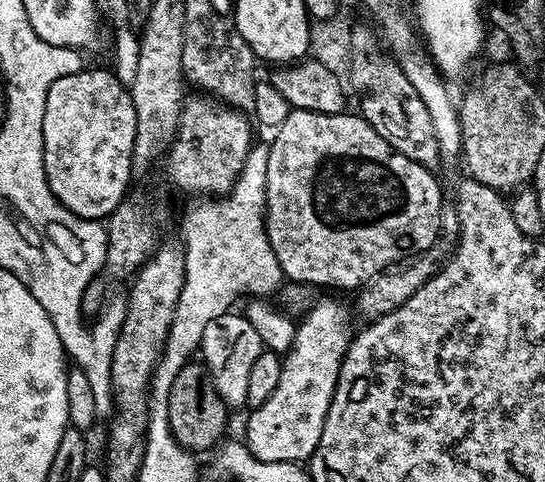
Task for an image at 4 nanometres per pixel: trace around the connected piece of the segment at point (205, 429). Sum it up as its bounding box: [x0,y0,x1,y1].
[168,363,228,455]

